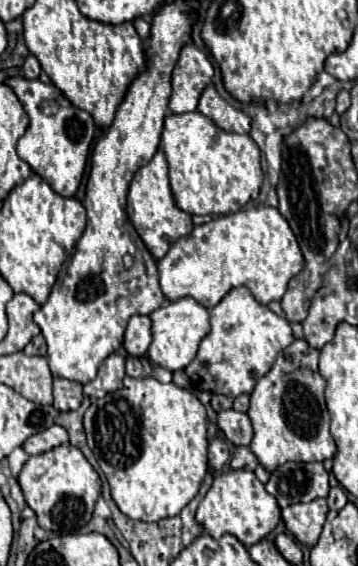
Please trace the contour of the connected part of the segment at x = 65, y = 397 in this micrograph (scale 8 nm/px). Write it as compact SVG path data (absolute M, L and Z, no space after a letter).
M63 377L53 379L53 405L59 411L71 411L81 405L83 393L81 393L81 383L69 381Z

